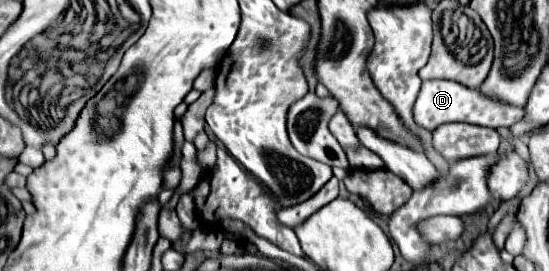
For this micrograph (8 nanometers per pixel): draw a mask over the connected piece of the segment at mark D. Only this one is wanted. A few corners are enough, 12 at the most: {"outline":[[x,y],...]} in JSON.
{"outline":[[454,80],[422,82],[414,120],[426,130],[446,122],[490,128],[524,116]]}

